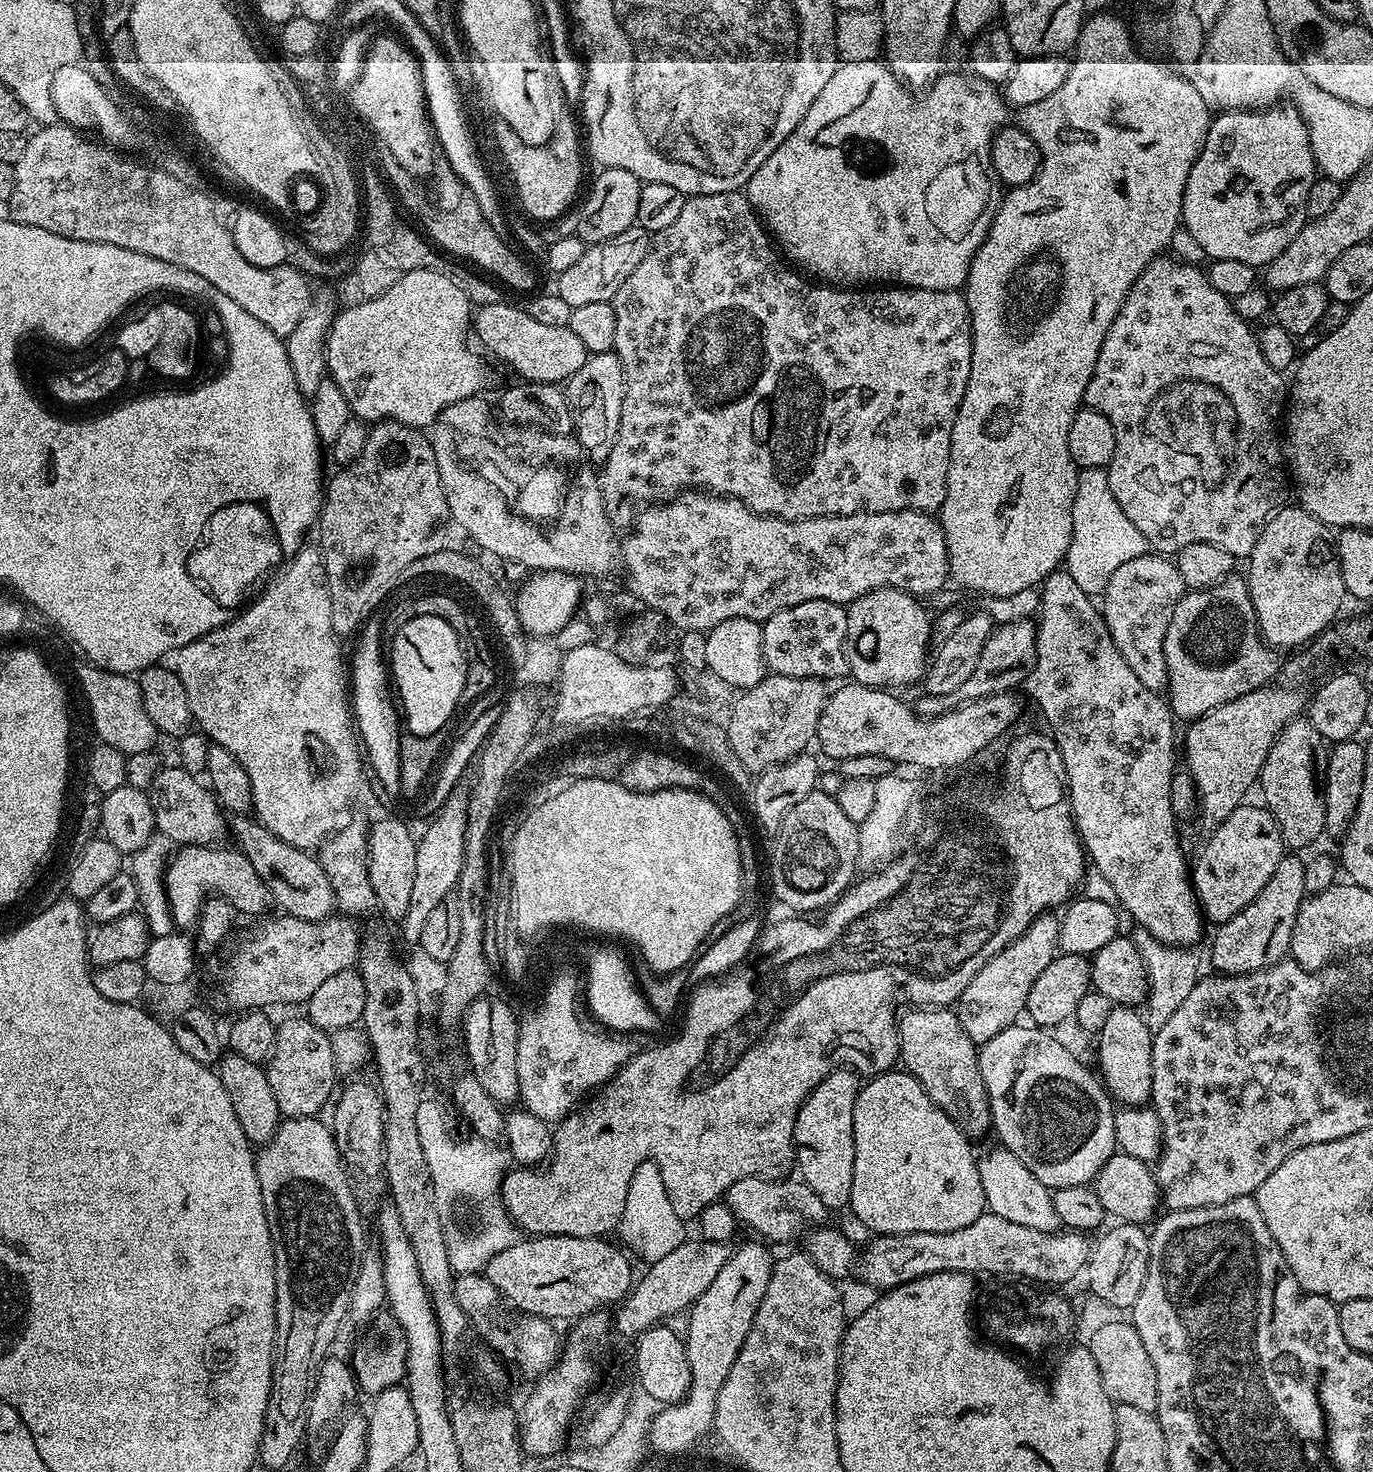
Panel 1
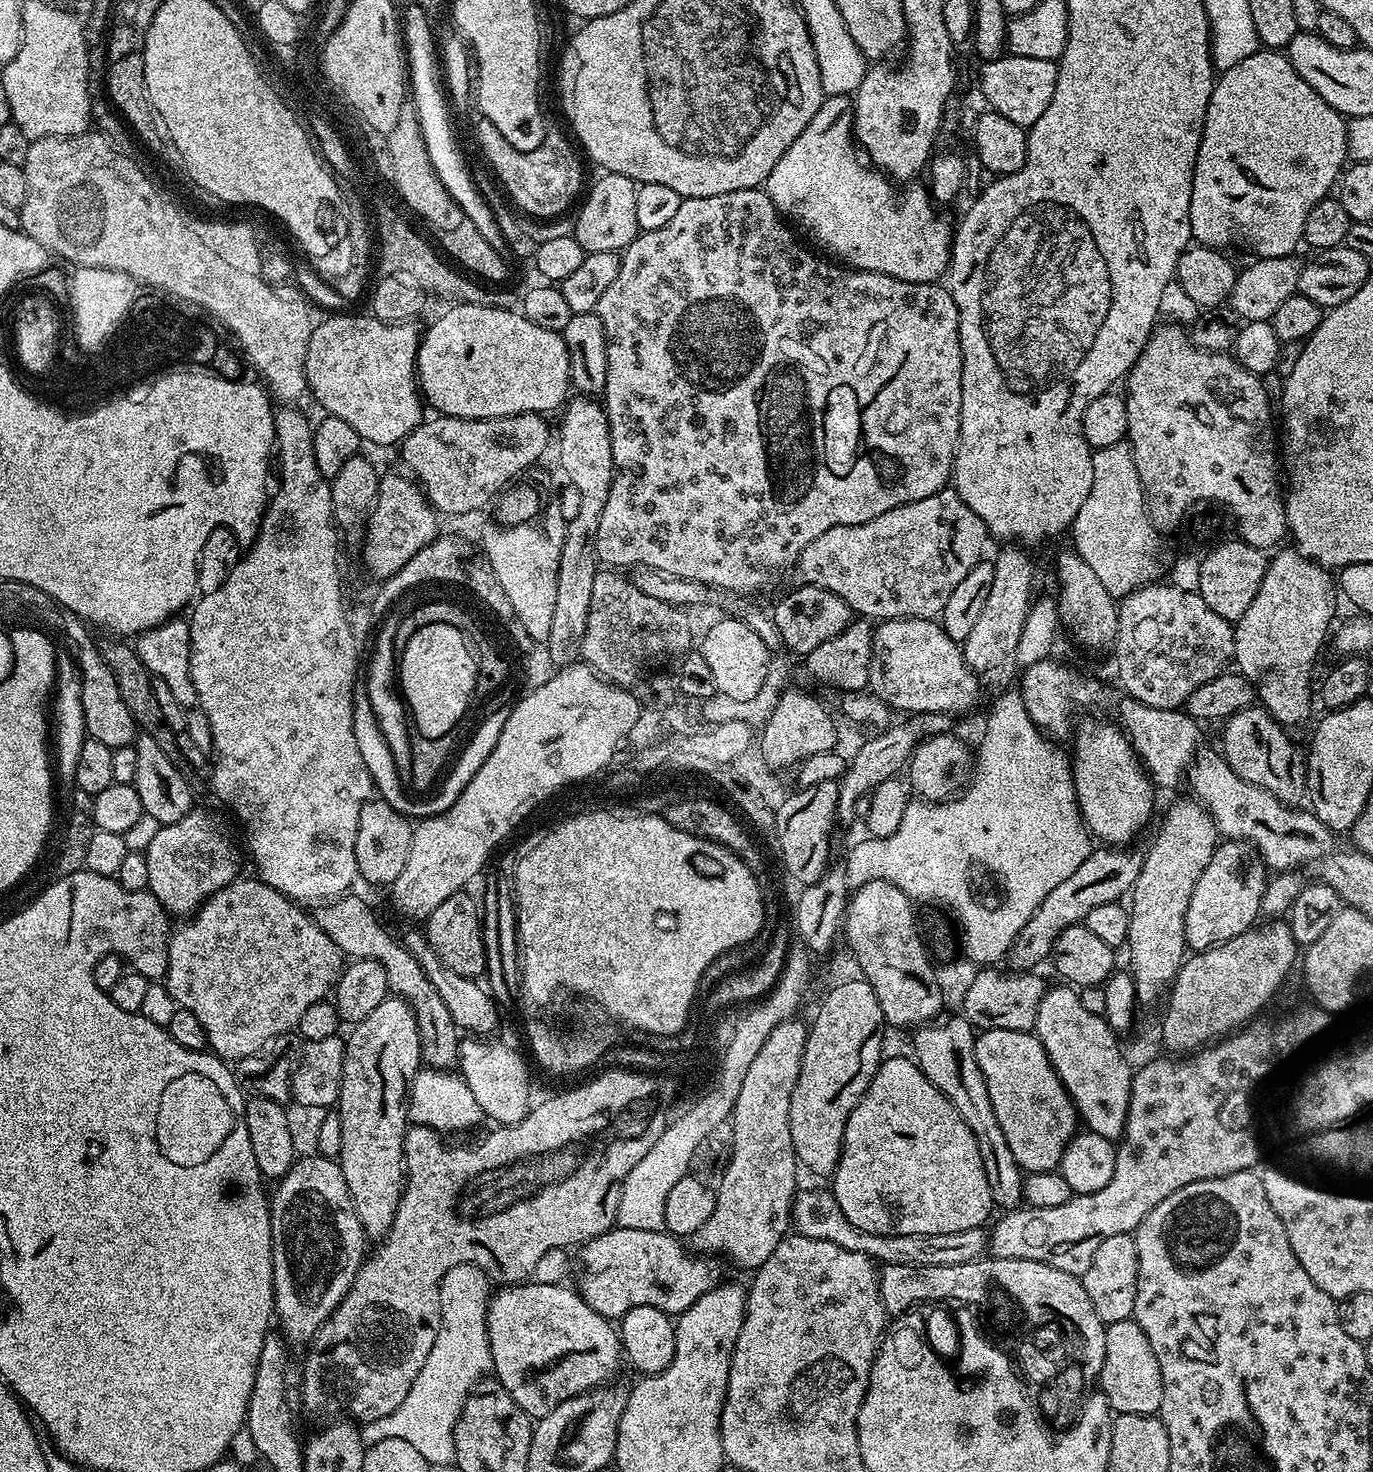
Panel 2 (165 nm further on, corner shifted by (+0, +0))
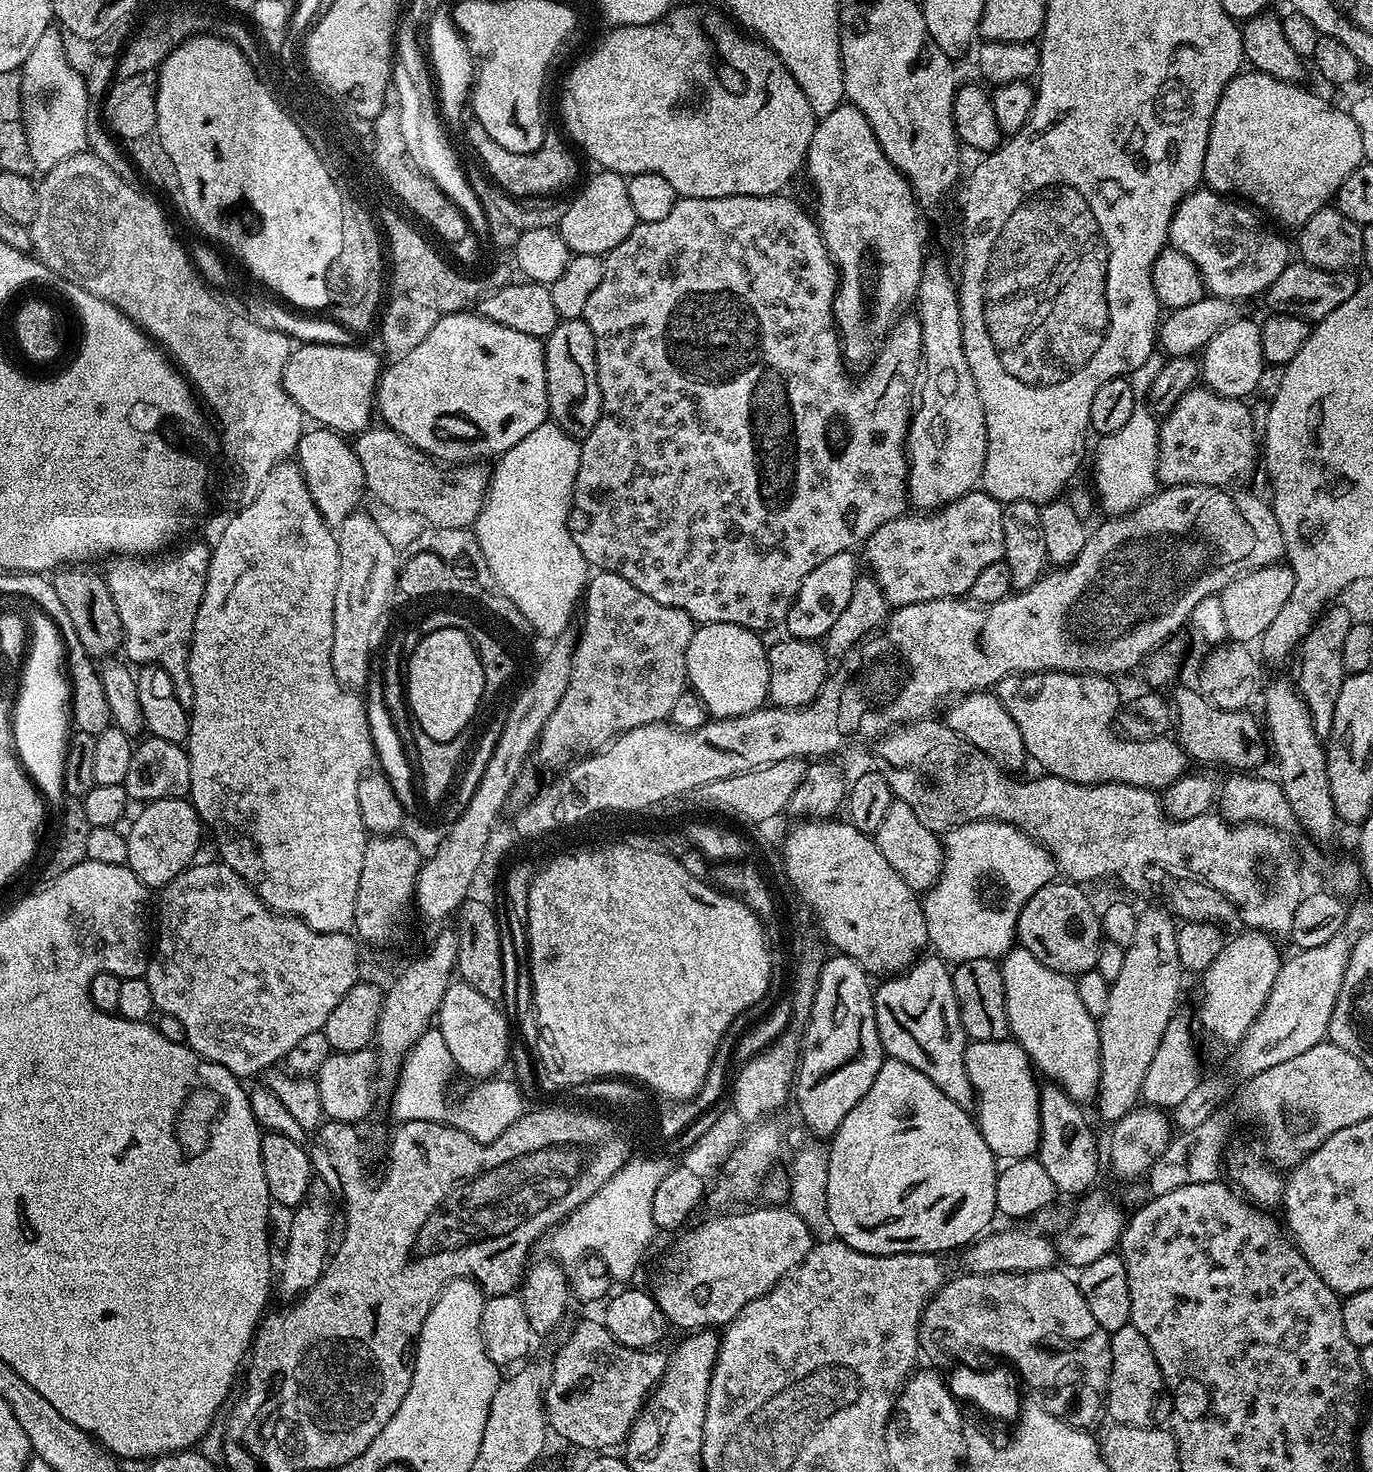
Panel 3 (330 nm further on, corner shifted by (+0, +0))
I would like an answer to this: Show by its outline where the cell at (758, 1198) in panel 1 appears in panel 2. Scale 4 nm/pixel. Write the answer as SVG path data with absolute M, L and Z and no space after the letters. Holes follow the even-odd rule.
M831 1191L804 1192L792 1201L791 1219L797 1233L806 1238L818 1238L826 1242L834 1242L842 1250L864 1252L881 1265L894 1266L962 1266L966 1262L981 1259L989 1251L989 1233L983 1227L970 1230L958 1230L954 1234L898 1234L897 1236L883 1236L859 1232L842 1214L842 1208L832 1197Z

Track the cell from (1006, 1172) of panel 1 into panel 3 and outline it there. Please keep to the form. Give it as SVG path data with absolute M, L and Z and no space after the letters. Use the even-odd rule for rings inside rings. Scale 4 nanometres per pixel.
M935 954L921 955L920 959L911 964L905 972L881 979L875 985L872 1001L878 1038L885 1053L891 1059L906 1062L906 1066L914 1066L914 1070L922 1070L922 1074L926 1074L926 1078L930 1078L930 1082L934 1082L934 1086L938 1086L938 1090L942 1090L942 1094L950 1098L950 1102L954 1102L960 1108L975 1109L976 1091L970 1082L970 1074L966 1074L966 1037L958 1014L958 1002L954 998L952 968Z

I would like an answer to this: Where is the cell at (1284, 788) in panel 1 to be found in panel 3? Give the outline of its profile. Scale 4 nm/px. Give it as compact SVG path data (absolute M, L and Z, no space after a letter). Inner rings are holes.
M1195 687L1180 688L1176 692L1176 704L1174 700L1174 732L1178 737L1178 743L1189 757L1195 761L1205 760L1208 764L1229 764L1232 770L1256 770L1264 759L1269 759L1270 748L1266 743L1265 733L1262 731L1262 724L1259 719L1251 716L1251 711L1238 709L1220 709L1218 706L1209 703L1209 700L1201 696Z

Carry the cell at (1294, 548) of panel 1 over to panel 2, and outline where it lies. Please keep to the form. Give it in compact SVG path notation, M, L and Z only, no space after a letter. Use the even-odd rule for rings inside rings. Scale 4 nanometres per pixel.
M1295 547L1279 552L1269 559L1254 602L1250 602L1246 614L1235 621L1234 664L1240 675L1255 686L1262 707L1279 724L1293 726L1307 718L1312 696L1314 700L1312 667L1333 627L1338 584L1329 569L1315 564Z

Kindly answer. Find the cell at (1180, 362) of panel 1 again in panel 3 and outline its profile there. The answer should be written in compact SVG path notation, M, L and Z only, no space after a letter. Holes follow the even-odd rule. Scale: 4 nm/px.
M1194 386L1186 394L1178 397L1170 411L1159 421L1160 457L1156 471L1159 483L1164 486L1174 484L1210 484L1232 486L1244 482L1248 475L1258 468L1258 428L1252 425L1252 416L1243 399L1235 396L1220 396L1207 386Z

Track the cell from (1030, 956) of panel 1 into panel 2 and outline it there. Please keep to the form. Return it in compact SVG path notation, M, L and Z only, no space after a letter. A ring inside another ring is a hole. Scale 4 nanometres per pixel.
M1124 846L1097 847L1086 858L1086 862L1082 862L1082 866L1078 866L1078 870L1070 874L1070 878L1054 886L1054 890L1050 890L1050 894L1042 898L1042 906L1034 910L1030 922L1022 926L1018 938L1012 943L1010 960L1017 964L1017 969L1028 970L1036 966L1032 964L1038 963L1039 960L1047 961L1051 957L1052 946L1056 943L1058 934L1062 934L1062 930L1066 930L1071 924L1081 923L1084 916L1090 914L1090 910L1095 910L1097 906L1123 901L1131 893L1142 870L1144 856L1128 851L1132 850Z

